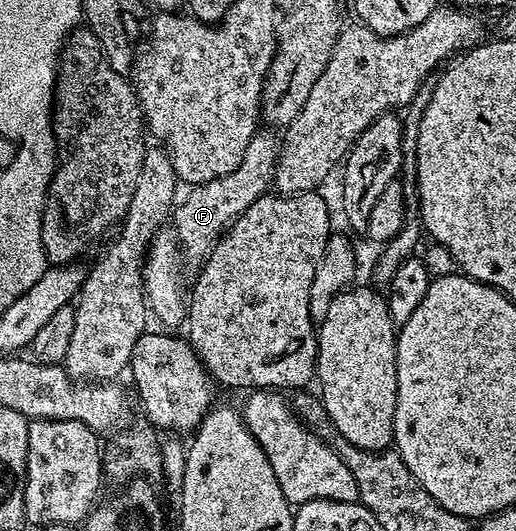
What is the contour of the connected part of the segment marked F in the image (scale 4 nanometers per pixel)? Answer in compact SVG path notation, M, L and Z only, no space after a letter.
M265 132L254 134L244 152L244 160L235 170L228 172L228 176L220 176L193 187L190 194L177 203L172 213L172 228L183 251L190 258L201 259L209 254L235 219L271 189L274 170L278 167L279 149L279 139Z

